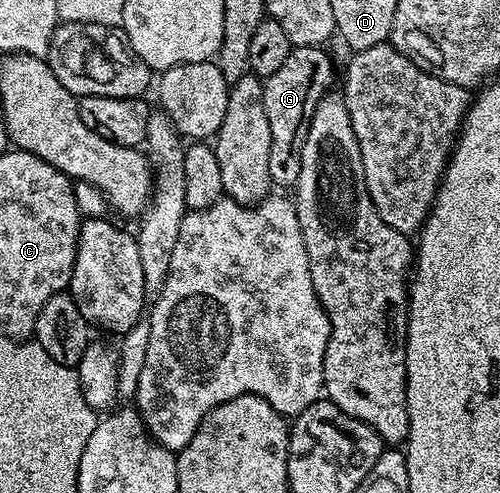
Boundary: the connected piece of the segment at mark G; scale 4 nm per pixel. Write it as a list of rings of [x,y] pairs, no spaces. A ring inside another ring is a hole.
[[[322,46],[292,47],[289,57],[281,61],[277,73],[263,79],[265,117],[269,117],[269,133],[273,141],[269,145],[269,177],[276,188],[294,188],[301,173],[301,149],[305,149],[305,137],[317,105],[332,90],[335,67]]]

